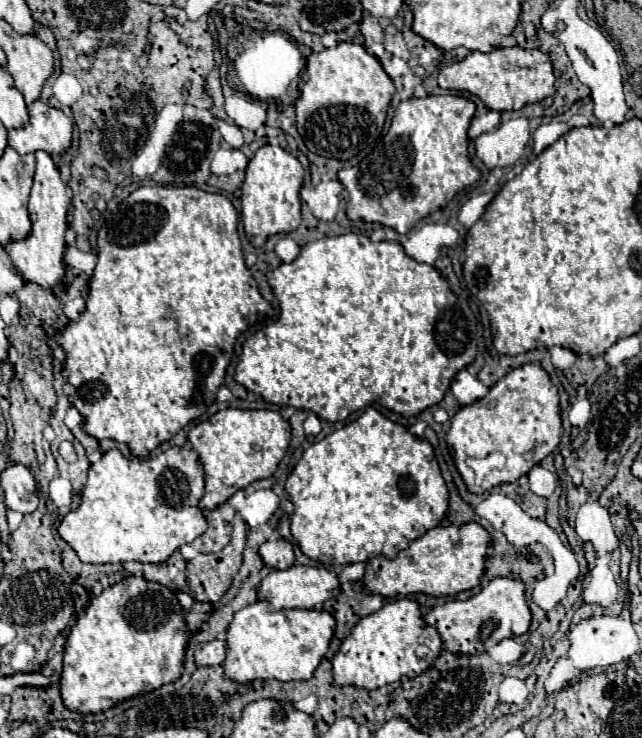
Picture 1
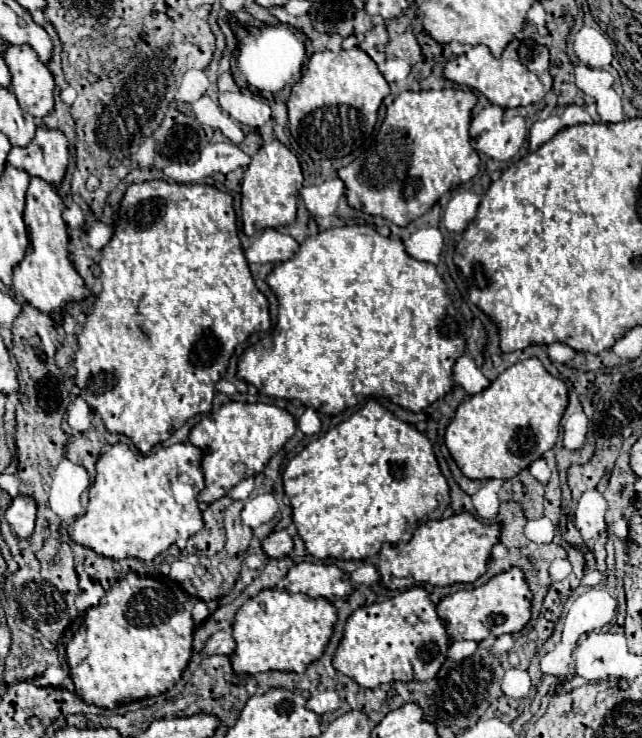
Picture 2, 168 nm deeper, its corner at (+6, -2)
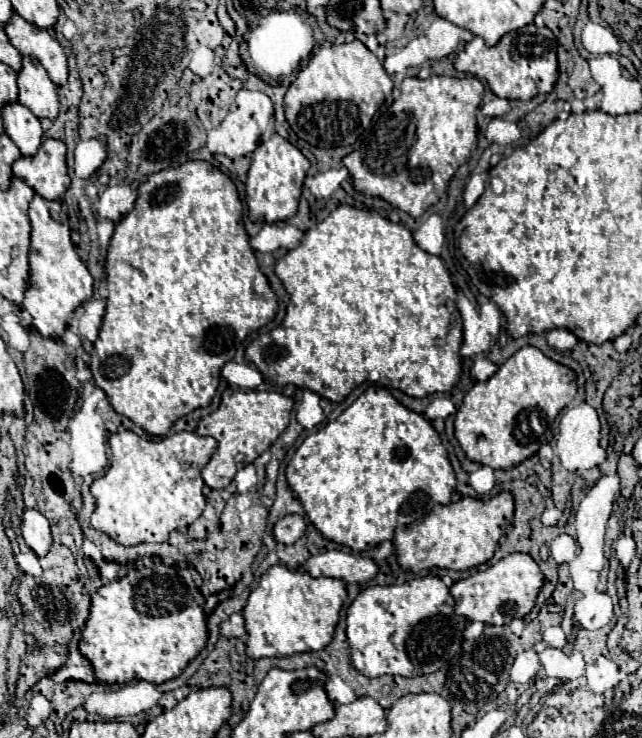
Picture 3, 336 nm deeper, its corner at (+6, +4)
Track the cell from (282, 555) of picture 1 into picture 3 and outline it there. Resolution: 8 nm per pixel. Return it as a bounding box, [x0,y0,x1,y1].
[273,514,307,544]

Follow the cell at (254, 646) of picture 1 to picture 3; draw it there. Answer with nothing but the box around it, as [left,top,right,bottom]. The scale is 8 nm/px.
[243,564,347,660]

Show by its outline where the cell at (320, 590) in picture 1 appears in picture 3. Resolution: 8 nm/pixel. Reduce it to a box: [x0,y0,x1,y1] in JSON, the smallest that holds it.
[303,550,379,584]

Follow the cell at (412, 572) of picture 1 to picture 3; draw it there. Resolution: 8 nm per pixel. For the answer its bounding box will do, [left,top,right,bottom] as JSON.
[395,492,513,572]

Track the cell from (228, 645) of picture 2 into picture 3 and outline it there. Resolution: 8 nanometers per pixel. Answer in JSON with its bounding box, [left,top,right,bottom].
[219,612,247,638]

